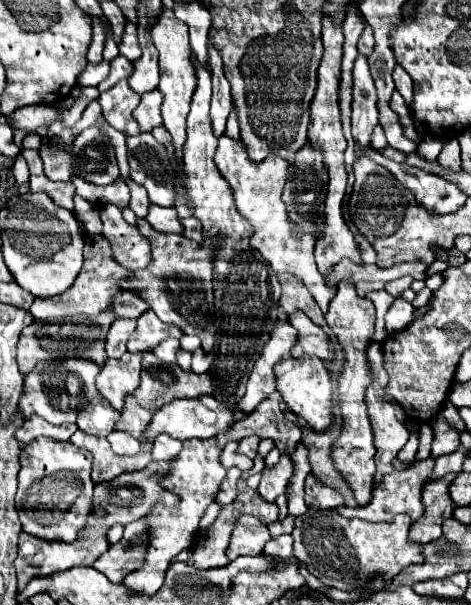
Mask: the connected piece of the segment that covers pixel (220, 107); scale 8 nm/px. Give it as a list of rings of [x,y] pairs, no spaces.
[[[208,38],[208,66],[210,66],[210,74],[212,74],[210,118],[212,118],[214,134],[220,136],[226,130],[226,118],[232,110],[232,94],[230,94],[230,84],[224,76],[220,52],[214,48],[212,38]]]

